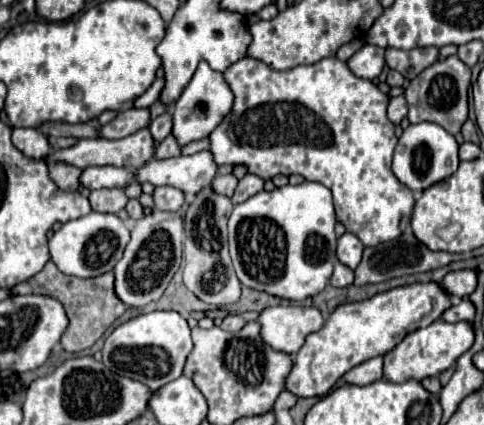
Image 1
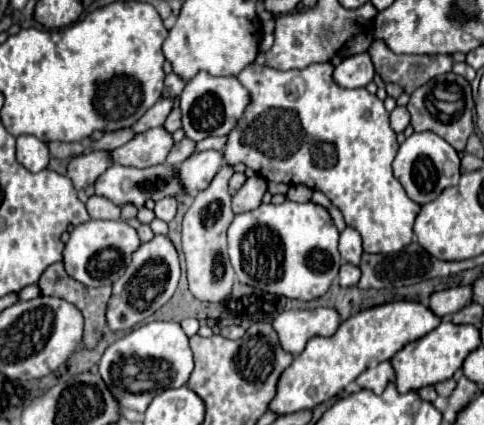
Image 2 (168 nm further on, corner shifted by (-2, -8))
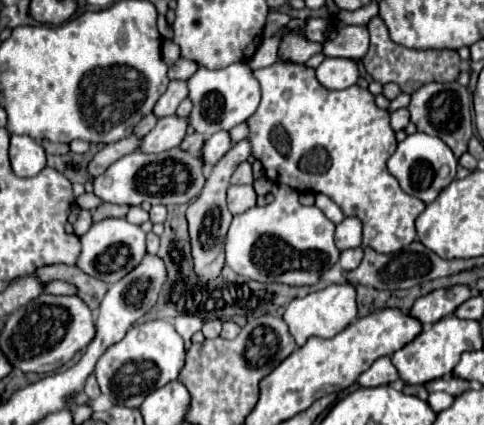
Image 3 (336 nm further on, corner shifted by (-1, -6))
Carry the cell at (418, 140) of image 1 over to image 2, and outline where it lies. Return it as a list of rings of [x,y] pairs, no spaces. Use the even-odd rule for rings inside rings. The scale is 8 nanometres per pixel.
[[[415,132],[401,144],[401,148],[393,160],[393,174],[405,188],[407,196],[413,202],[423,206],[423,204],[435,200],[445,188],[457,184],[459,156],[453,150],[453,146],[447,144],[441,136],[437,136],[433,132]]]

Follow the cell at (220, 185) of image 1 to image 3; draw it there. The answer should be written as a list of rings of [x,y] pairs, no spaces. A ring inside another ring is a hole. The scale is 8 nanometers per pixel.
[[[242,162],[242,164],[234,170],[230,184],[252,184],[252,182],[254,182],[254,180],[252,180],[252,168],[250,168],[250,164],[248,164],[248,162]]]

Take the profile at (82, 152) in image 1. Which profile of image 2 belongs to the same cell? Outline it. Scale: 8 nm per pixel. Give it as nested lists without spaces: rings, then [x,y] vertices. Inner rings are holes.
[[[157,126],[137,134],[131,142],[113,150],[113,160],[123,166],[147,168],[147,166],[165,162],[173,144],[175,142],[171,132],[167,132],[163,126]]]

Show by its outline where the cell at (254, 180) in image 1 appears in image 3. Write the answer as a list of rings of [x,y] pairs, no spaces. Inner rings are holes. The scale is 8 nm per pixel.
[[[230,186],[228,188],[228,208],[232,214],[242,214],[256,206],[256,192],[254,186]]]

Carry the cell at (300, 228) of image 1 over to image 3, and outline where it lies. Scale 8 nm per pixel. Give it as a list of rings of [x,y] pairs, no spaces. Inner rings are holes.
[[[278,184],[274,202],[234,216],[226,236],[226,264],[256,282],[312,286],[340,258],[340,250],[334,246],[334,228],[320,208],[300,204],[296,190]]]

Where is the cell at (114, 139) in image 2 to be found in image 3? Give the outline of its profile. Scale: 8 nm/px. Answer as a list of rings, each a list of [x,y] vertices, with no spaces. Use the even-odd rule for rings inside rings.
[[[148,114],[148,116],[144,116],[138,124],[136,124],[136,128],[134,128],[134,136],[138,136],[138,138],[142,138],[144,134],[148,134],[152,128],[154,128],[154,124],[158,122],[158,118],[154,116],[154,114]]]

